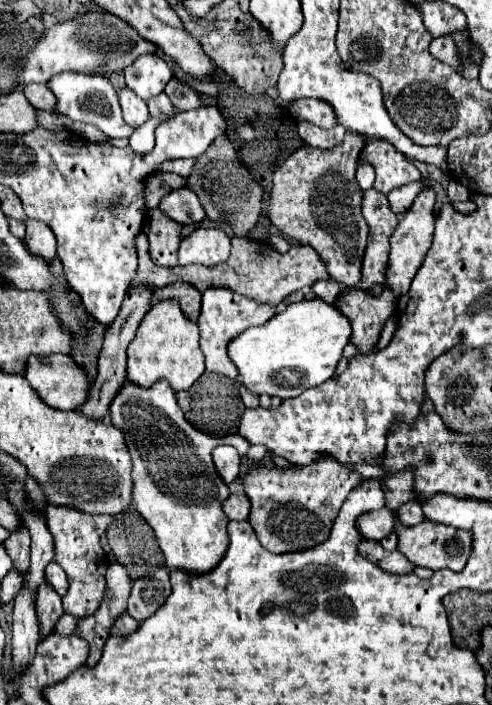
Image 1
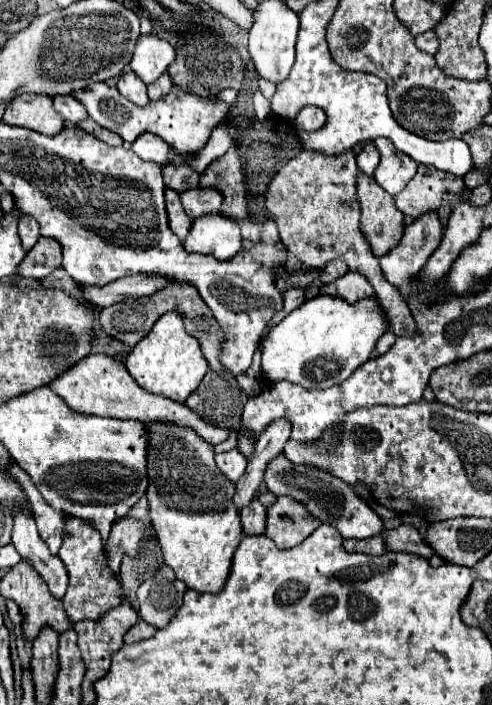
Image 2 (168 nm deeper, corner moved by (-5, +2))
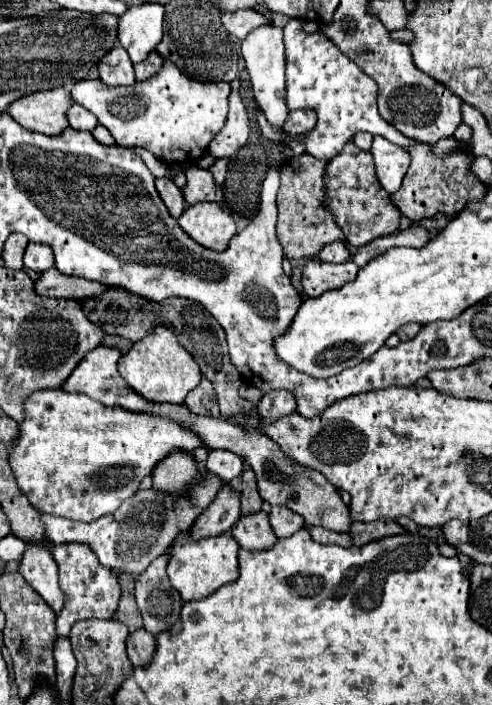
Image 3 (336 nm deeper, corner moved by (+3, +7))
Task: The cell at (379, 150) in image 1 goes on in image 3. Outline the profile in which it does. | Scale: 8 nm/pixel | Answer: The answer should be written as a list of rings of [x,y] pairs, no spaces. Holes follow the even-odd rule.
[[[376,135],[372,141],[372,149],[370,153],[374,155],[374,163],[376,163],[376,175],[380,185],[388,191],[388,193],[396,193],[402,185],[402,179],[406,175],[406,169],[410,165],[410,155],[404,147],[392,145],[390,141],[386,141],[384,137]]]

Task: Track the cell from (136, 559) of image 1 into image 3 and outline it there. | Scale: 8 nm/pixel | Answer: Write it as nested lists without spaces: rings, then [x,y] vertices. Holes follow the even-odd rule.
[[[118,573],[118,581],[122,587],[122,595],[120,595],[120,605],[118,605],[114,619],[124,621],[124,625],[130,631],[138,629],[138,627],[142,627],[142,617],[140,617],[136,599],[134,599],[134,579],[128,573]]]

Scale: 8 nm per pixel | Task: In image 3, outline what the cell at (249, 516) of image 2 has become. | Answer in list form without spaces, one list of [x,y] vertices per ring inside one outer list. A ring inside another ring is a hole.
[[[248,513],[242,515],[230,529],[232,537],[238,541],[242,549],[268,549],[274,545],[276,537],[268,525],[268,513]]]

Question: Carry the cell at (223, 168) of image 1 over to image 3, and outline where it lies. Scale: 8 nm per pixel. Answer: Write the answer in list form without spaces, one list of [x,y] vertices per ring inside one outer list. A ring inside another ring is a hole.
[[[216,159],[216,161],[210,165],[210,173],[214,175],[216,185],[222,185],[222,183],[224,183],[226,171],[228,171],[228,159]]]

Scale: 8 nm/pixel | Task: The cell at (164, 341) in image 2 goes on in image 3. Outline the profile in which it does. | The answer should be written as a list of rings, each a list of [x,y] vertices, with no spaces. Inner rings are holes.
[[[156,325],[142,341],[134,343],[132,349],[120,357],[118,371],[136,393],[158,403],[184,403],[188,391],[192,391],[202,379],[198,363],[166,325]]]

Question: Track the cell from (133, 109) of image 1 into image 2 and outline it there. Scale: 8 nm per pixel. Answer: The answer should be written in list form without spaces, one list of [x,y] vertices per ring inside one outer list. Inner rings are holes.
[[[130,70],[130,72],[124,72],[120,78],[118,78],[118,92],[122,96],[126,96],[128,100],[132,100],[134,104],[138,106],[146,106],[150,100],[146,96],[146,86],[144,82]]]

